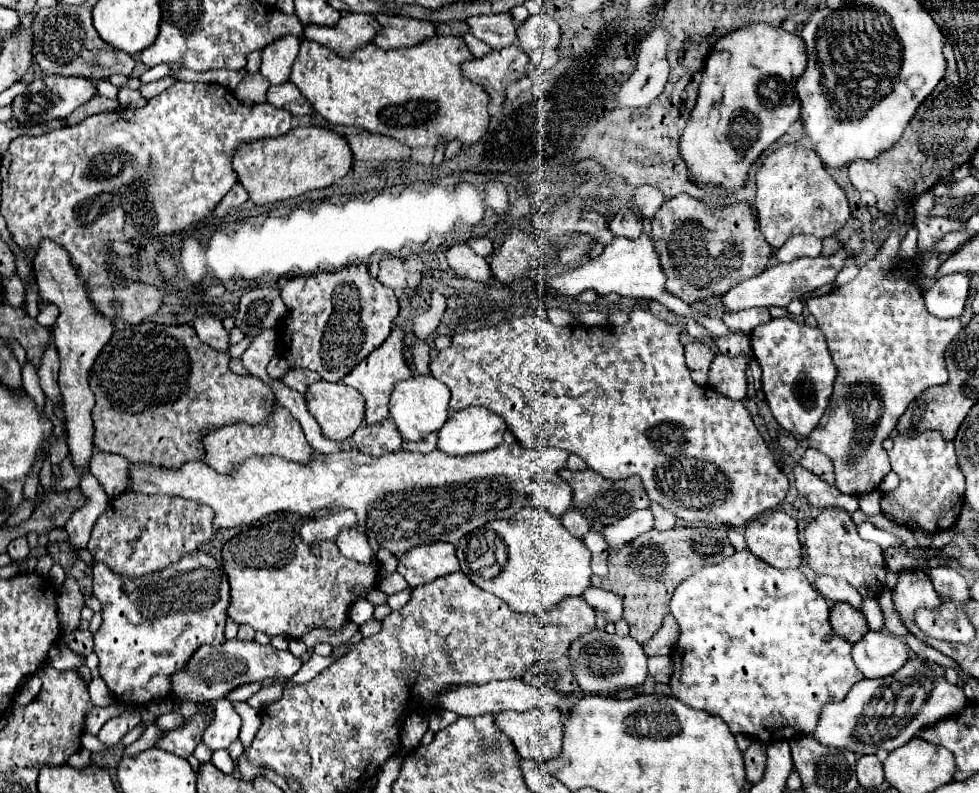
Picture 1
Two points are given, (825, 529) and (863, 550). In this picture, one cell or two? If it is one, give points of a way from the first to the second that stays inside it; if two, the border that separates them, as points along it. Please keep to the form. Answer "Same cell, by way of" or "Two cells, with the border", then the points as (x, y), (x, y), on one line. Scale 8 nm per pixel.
Same cell, by way of (854, 542)

